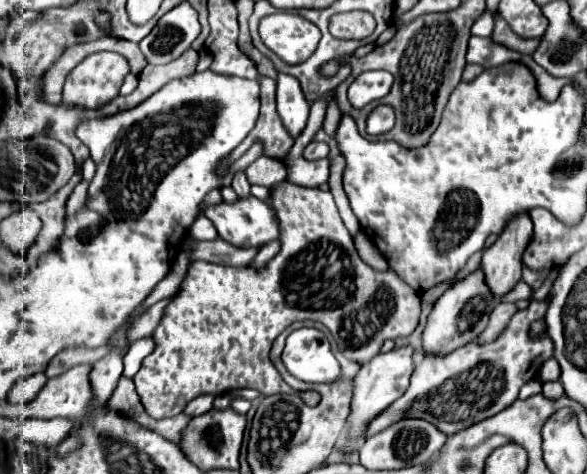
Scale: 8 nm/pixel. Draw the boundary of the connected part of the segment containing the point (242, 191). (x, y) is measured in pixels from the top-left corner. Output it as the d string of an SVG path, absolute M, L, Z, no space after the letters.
M239 172L239 174L233 176L233 184L231 184L231 188L235 190L235 194L237 194L239 198L247 198L247 196L249 196L249 188L251 188L251 184L247 182L245 174Z

